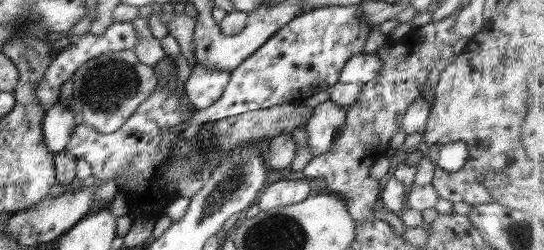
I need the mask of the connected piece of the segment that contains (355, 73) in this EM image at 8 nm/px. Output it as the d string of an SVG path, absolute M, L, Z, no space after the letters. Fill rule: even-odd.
M358 53L347 60L340 71L339 83L367 84L380 74L381 58L377 54Z

